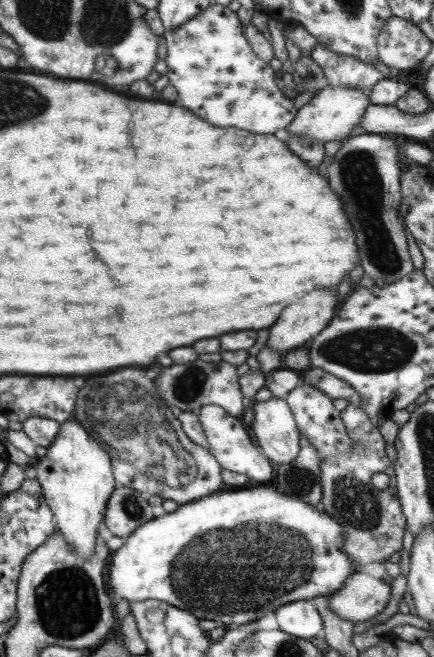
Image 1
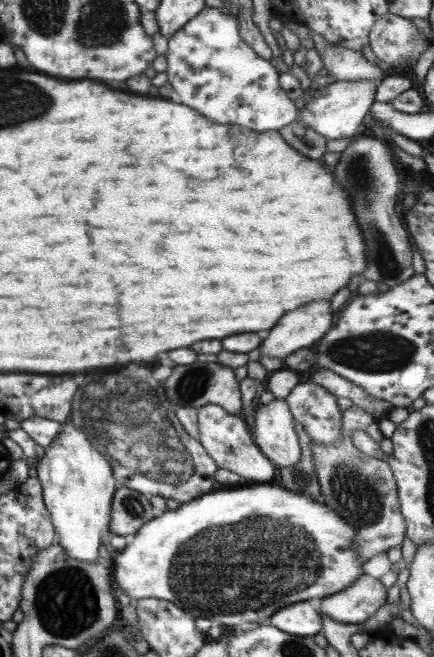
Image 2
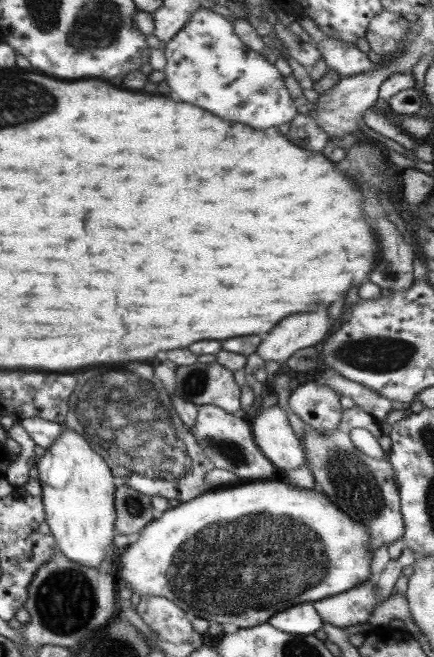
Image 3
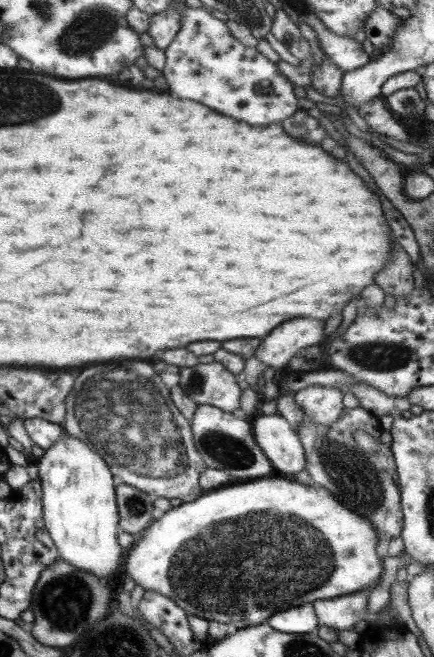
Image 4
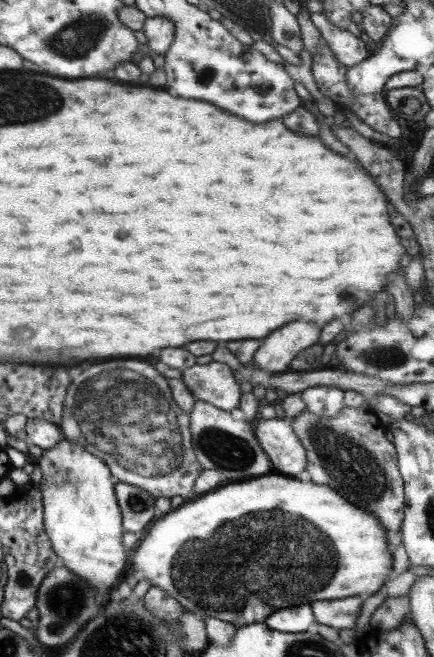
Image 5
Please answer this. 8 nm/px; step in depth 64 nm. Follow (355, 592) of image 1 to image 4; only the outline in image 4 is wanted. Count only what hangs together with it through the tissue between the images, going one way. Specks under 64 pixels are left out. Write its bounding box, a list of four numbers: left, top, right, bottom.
[312,590,368,631]

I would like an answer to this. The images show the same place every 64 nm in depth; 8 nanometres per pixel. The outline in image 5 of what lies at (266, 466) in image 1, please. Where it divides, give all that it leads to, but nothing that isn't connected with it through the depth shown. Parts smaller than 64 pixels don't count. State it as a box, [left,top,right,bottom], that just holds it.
[189,400,272,482]

